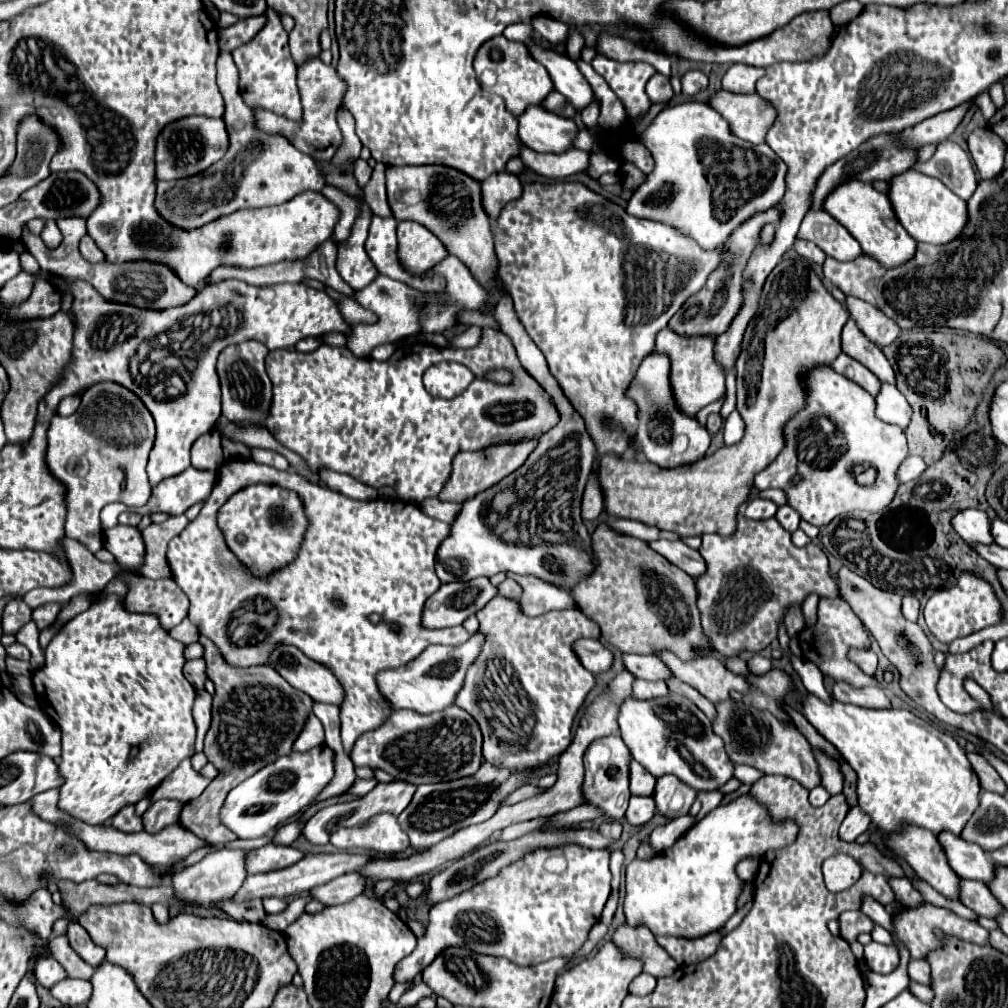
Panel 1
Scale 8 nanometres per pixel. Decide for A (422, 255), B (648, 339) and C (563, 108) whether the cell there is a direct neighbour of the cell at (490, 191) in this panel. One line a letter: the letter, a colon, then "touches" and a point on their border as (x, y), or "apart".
A: apart
B: touches (507, 202)
C: apart

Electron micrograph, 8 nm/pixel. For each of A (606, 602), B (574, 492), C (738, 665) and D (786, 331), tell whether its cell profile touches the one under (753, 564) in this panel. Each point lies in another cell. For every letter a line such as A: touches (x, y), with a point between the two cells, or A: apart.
A: touches (700, 619)
B: apart
C: touches (730, 655)
D: touches (724, 534)

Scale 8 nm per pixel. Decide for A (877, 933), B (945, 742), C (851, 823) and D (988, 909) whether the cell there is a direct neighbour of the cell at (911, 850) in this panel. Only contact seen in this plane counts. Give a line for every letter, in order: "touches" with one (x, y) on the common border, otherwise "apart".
A: apart
B: touches (913, 825)
C: apart
D: touches (960, 890)

